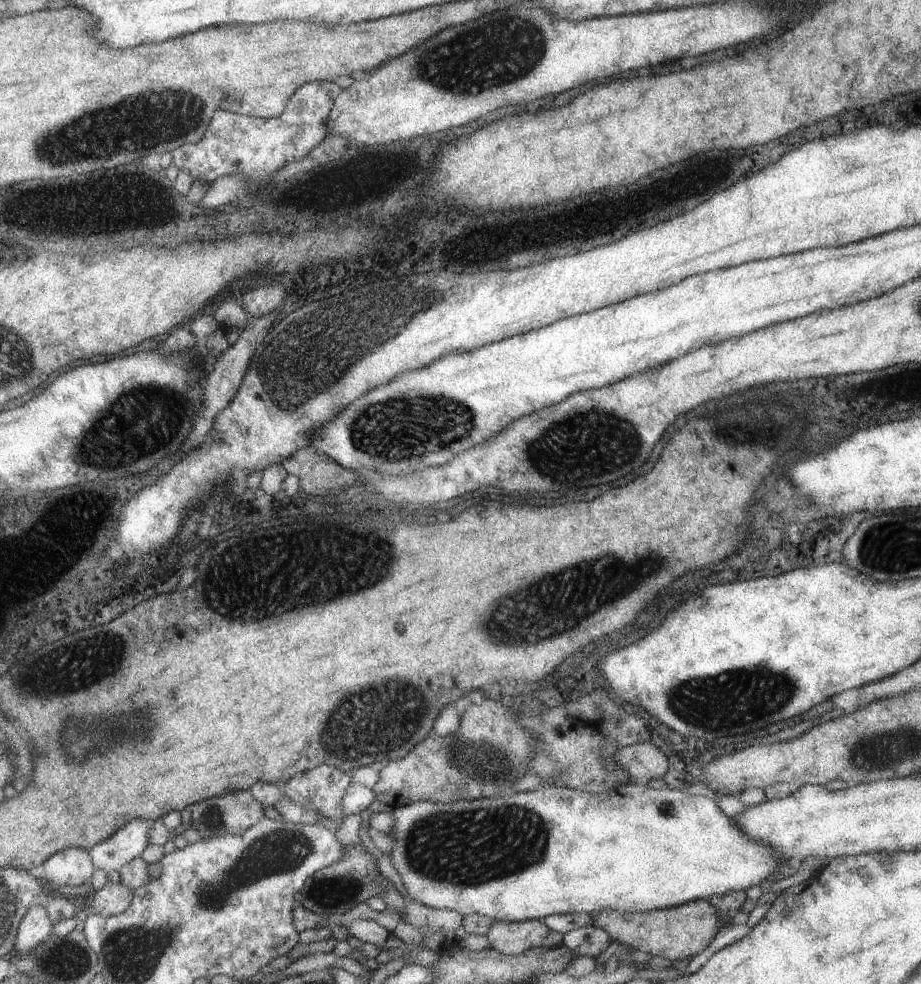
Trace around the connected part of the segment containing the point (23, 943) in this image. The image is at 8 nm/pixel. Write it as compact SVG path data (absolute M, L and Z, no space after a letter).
M39 905L30 906L20 920L13 953L26 953L35 949L52 933L52 924L46 909Z

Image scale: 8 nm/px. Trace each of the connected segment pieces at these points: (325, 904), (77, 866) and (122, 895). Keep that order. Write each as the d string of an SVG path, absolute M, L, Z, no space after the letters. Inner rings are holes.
M345 845L342 849L344 850L342 859L316 870L304 880L299 891L302 896L301 904L319 916L337 918L357 904L365 903L368 898L376 896L380 897L386 906L401 910L406 901L405 897L401 896L389 879L379 873L375 857L365 846Z
M65 848L51 858L44 860L39 866L41 874L38 876L45 885L55 887L76 887L82 885L92 875L94 866L88 851L82 848Z
M120 882L106 883L98 888L91 898L91 912L101 917L115 916L121 914L129 906L131 890Z

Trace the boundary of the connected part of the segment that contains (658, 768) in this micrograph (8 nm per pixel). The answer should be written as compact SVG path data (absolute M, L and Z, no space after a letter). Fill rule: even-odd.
M651 742L618 748L612 760L631 779L638 780L638 783L662 778L667 768L665 755Z

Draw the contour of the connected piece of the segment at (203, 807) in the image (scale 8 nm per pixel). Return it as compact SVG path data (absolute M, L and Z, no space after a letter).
M248 790L229 791L221 796L206 798L197 802L197 804L193 804L190 815L191 828L199 832L201 839L219 836L224 832L240 835L246 828L253 826L264 818L263 809L264 806L258 800L255 800Z

